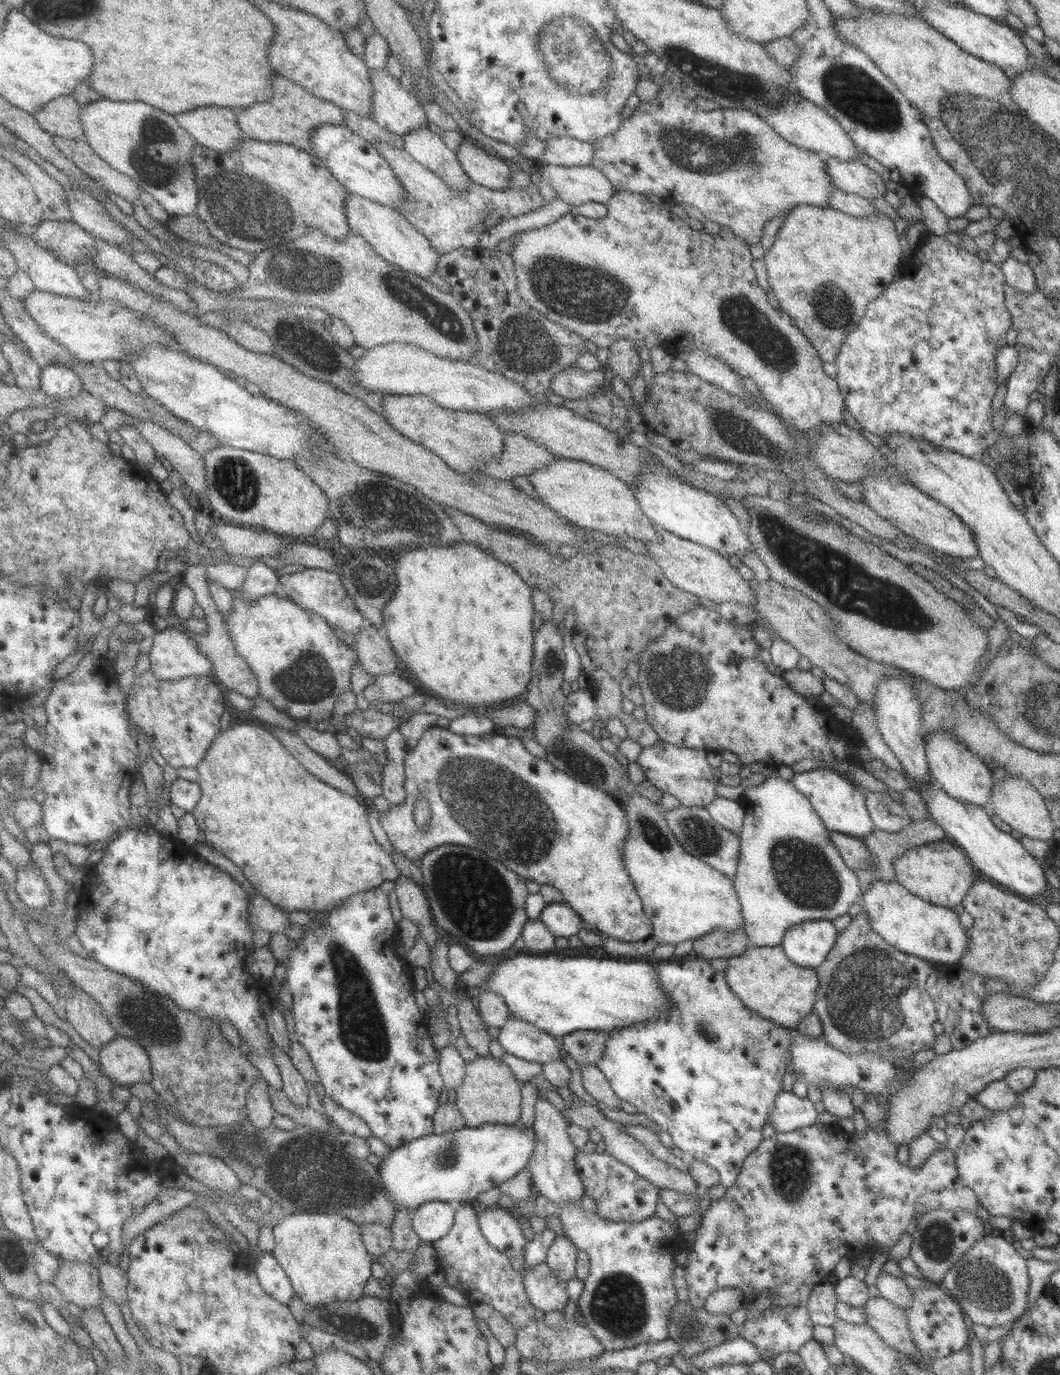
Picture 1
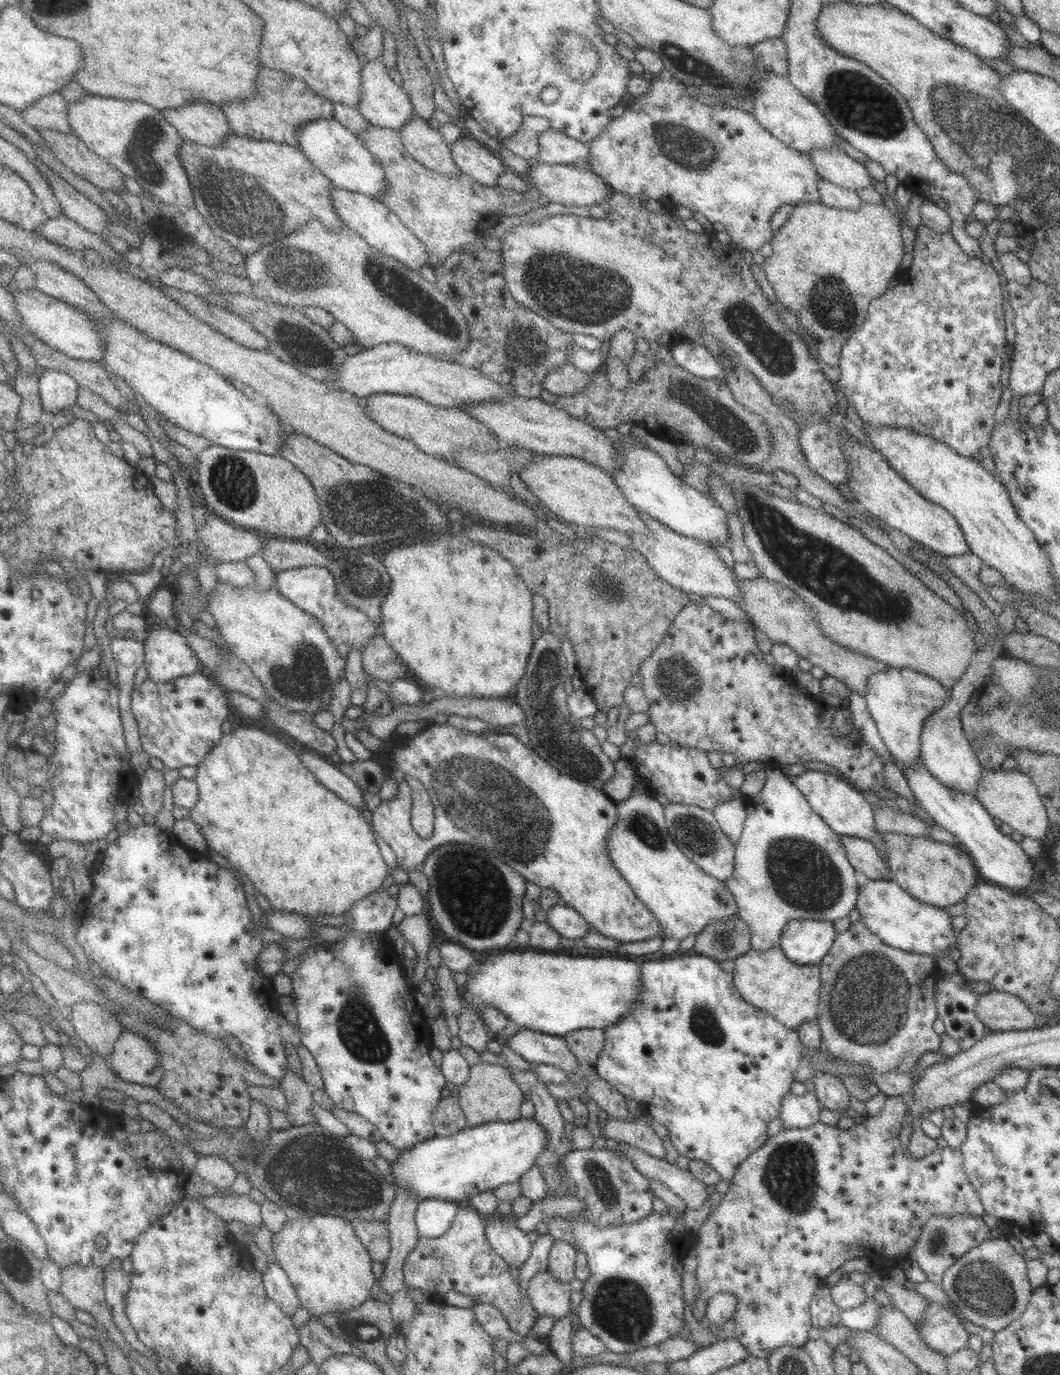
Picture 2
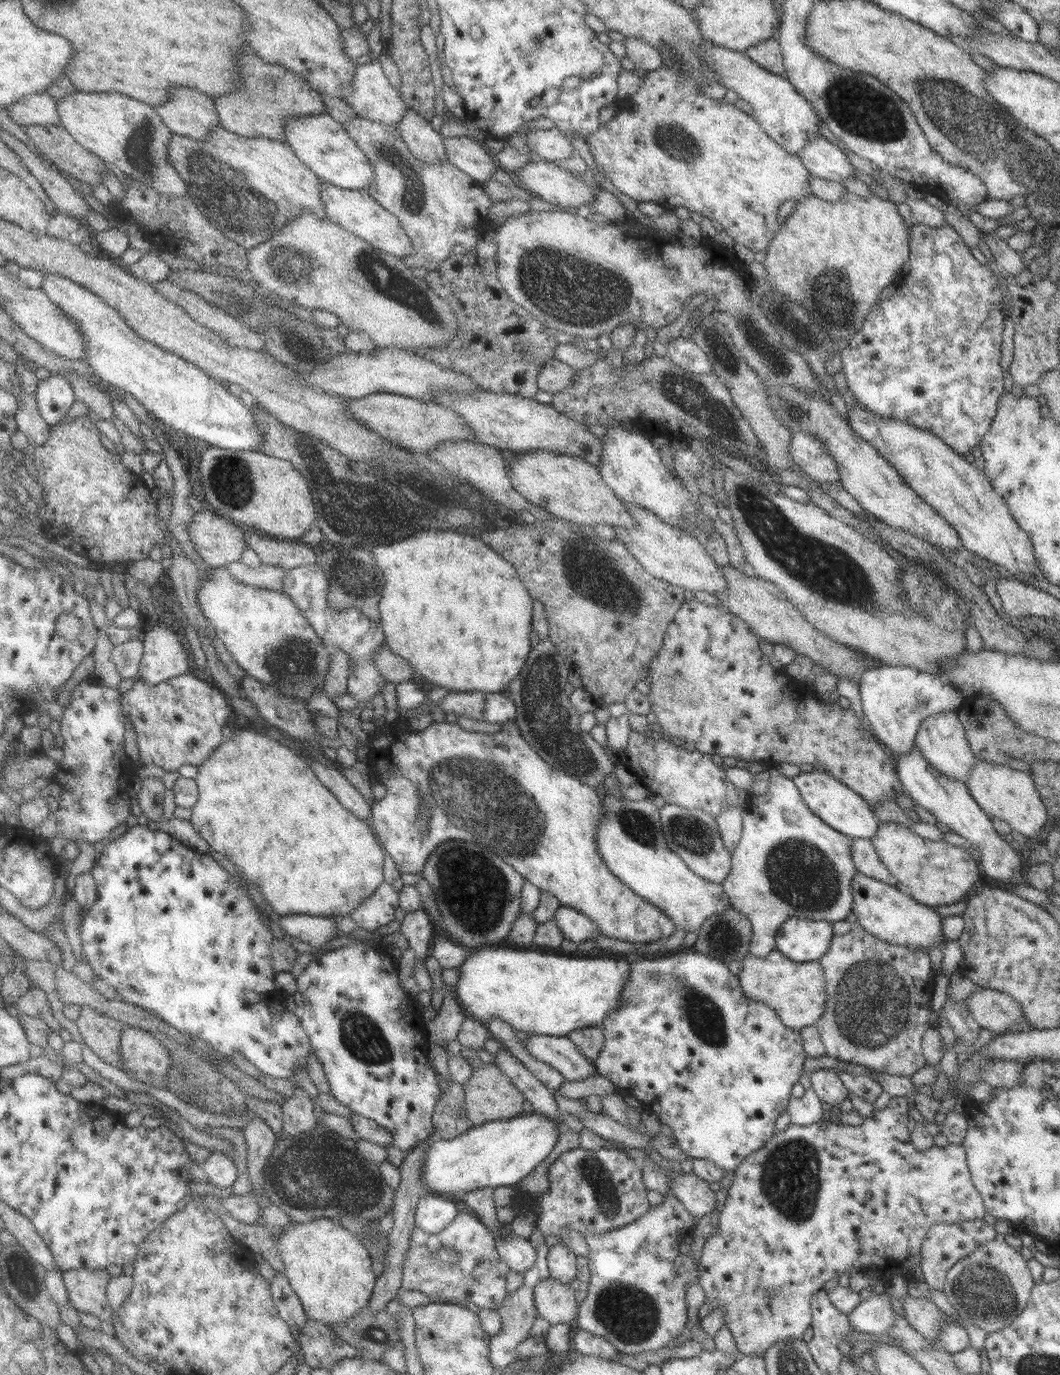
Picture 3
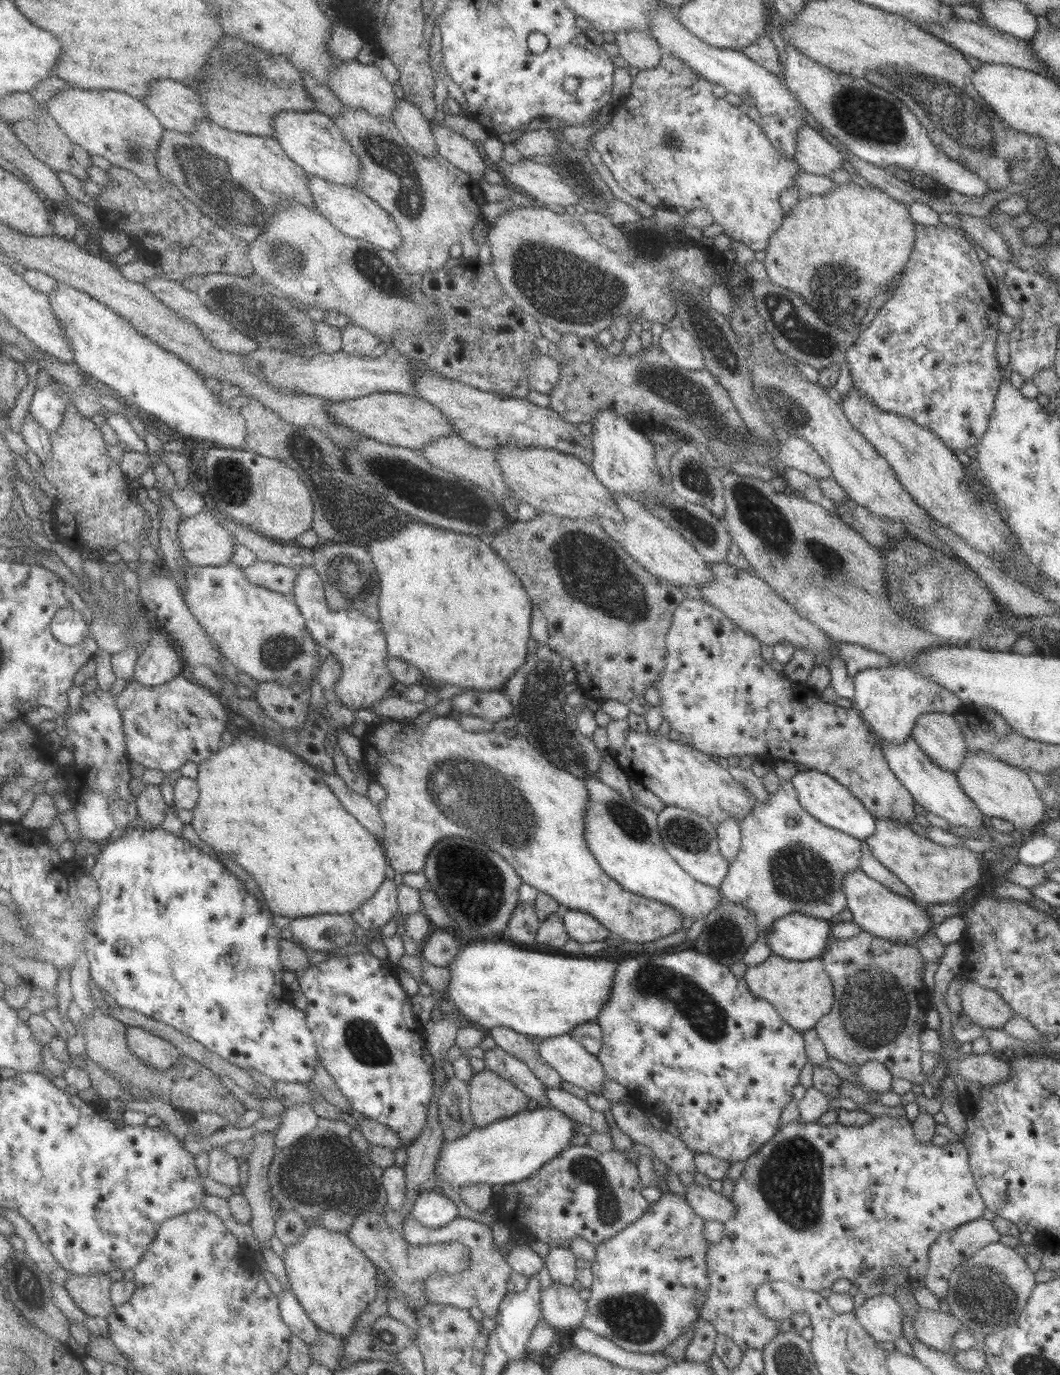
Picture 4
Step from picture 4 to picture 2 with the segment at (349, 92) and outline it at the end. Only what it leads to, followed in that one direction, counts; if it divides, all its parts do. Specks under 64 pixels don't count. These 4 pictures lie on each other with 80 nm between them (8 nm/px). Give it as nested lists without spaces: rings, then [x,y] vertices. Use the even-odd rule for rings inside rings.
[[[383,57],[365,65],[364,79],[364,98],[359,109],[374,125],[402,130],[414,117],[418,116],[409,91],[406,91],[403,85],[394,82],[394,78],[384,64]]]

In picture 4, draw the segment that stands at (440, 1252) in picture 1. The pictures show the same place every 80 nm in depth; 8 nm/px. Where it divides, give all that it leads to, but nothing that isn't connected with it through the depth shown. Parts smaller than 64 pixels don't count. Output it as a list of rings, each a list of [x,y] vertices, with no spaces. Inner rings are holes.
[[[415,1215],[404,1223],[403,1234],[412,1246],[434,1246],[442,1243],[462,1243],[472,1250],[472,1264],[466,1272],[456,1275],[433,1274],[427,1280],[427,1291],[434,1304],[448,1304],[460,1309],[472,1310],[478,1307],[485,1316],[499,1318],[503,1302],[509,1296],[510,1278],[515,1268],[510,1264],[505,1252],[498,1246],[492,1225],[476,1222],[470,1218],[458,1218],[457,1221],[440,1228],[426,1228]]]

